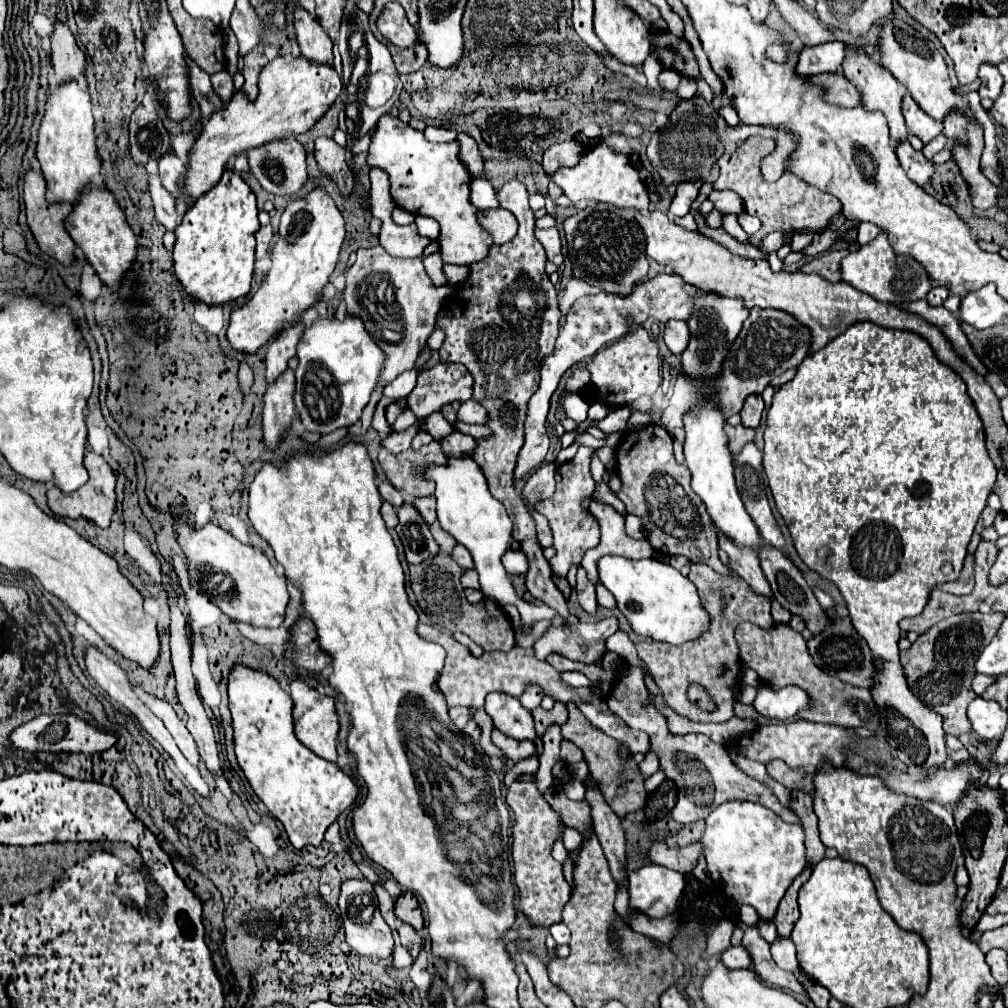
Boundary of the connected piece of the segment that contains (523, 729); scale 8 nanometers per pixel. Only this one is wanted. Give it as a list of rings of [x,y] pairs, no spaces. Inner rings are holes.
[[[492,693],[486,699],[484,709],[488,711],[490,719],[494,721],[494,727],[500,729],[504,735],[512,739],[530,739],[537,747],[537,753],[543,753],[542,739],[536,735],[534,721],[528,709],[520,705],[516,697],[504,695],[504,693]]]

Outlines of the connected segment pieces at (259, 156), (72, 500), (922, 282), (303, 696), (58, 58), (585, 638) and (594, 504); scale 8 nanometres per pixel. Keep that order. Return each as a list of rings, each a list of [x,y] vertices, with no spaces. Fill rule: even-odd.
[[[294,137],[292,139],[280,139],[276,143],[266,143],[264,147],[254,147],[252,151],[246,151],[246,157],[248,157],[248,165],[250,165],[252,175],[272,195],[280,195],[280,197],[294,195],[302,189],[302,185],[308,179],[306,151]]]
[[[88,451],[84,457],[84,465],[88,469],[88,483],[82,485],[78,491],[70,493],[70,495],[62,495],[58,489],[50,489],[48,491],[48,507],[52,509],[54,515],[58,517],[66,517],[66,519],[88,519],[92,523],[96,523],[102,529],[110,527],[112,515],[114,515],[114,505],[116,505],[116,493],[114,493],[114,483],[116,477],[112,473],[112,469],[108,467],[108,463],[96,455],[94,451]]]
[[[880,231],[880,235],[870,245],[860,247],[858,253],[850,253],[842,259],[842,281],[872,295],[874,299],[880,299],[882,303],[892,305],[904,305],[924,299],[926,293],[932,289],[926,271],[912,257],[896,255],[888,245],[884,231]]]
[[[302,681],[290,683],[290,697],[294,701],[294,733],[300,743],[326,761],[336,761],[336,737],[338,737],[338,717],[334,711],[334,699],[322,697],[316,689],[310,689]]]
[[[54,21],[54,31],[50,37],[50,43],[52,43],[50,59],[52,59],[54,71],[56,71],[58,83],[66,81],[66,79],[78,79],[80,73],[84,73],[86,61],[84,61],[84,53],[76,45],[76,39],[70,33],[66,23]]]
[[[606,617],[596,623],[576,623],[550,627],[544,637],[534,643],[538,659],[546,659],[550,653],[560,653],[572,661],[596,663],[604,653],[604,641],[618,631],[618,619]]]
[[[592,497],[590,501],[590,513],[598,519],[600,523],[600,543],[598,547],[590,549],[584,553],[582,567],[588,573],[588,579],[598,585],[600,577],[596,571],[596,561],[604,555],[620,555],[628,559],[642,559],[642,557],[652,557],[654,551],[646,539],[632,539],[624,531],[624,517],[608,503],[602,503]]]

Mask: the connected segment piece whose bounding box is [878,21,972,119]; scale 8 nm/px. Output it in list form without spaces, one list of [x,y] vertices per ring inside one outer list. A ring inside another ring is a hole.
[[[892,21],[884,23],[882,29],[880,29],[880,37],[878,37],[878,53],[880,53],[880,65],[884,65],[912,95],[912,99],[920,105],[922,111],[926,111],[930,117],[934,119],[944,119],[946,111],[950,111],[952,107],[958,107],[962,109],[966,115],[972,115],[970,107],[966,103],[962,103],[960,95],[956,95],[952,91],[952,83],[950,83],[950,77],[948,77],[948,71],[946,71],[946,63],[942,59],[942,55],[938,53],[938,49],[934,47],[934,43],[930,41],[928,43],[928,49],[930,49],[930,57],[924,57],[924,55],[918,55],[910,49],[906,49],[894,35],[894,25]]]

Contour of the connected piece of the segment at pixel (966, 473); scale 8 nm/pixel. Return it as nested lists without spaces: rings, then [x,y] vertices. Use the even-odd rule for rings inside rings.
[[[854,323],[842,335],[832,339],[832,343],[828,343],[822,351],[808,355],[798,365],[796,377],[792,381],[784,383],[782,387],[778,387],[778,391],[774,393],[774,401],[770,405],[770,411],[766,413],[762,467],[766,471],[768,487],[772,491],[774,501],[776,501],[776,509],[782,515],[782,519],[784,519],[790,535],[792,535],[792,541],[794,541],[794,547],[796,547],[800,559],[810,569],[814,569],[820,577],[832,581],[840,589],[840,593],[846,601],[854,629],[866,639],[874,659],[880,661],[880,665],[878,665],[880,673],[876,675],[876,685],[872,687],[872,697],[874,697],[878,709],[892,711],[892,713],[880,713],[880,717],[882,717],[882,721],[886,723],[886,729],[888,729],[890,747],[898,753],[898,759],[906,765],[922,765],[924,769],[942,767],[948,759],[944,729],[942,729],[942,717],[938,713],[930,711],[928,707],[924,707],[908,691],[904,671],[902,671],[902,665],[898,661],[898,639],[900,639],[898,623],[904,617],[918,617],[924,611],[924,605],[928,603],[930,591],[938,583],[956,581],[960,577],[976,521],[978,521],[982,509],[986,507],[986,499],[992,493],[992,487],[996,483],[996,467],[994,467],[994,463],[988,457],[988,451],[984,447],[982,421],[980,421],[980,417],[978,417],[978,413],[972,405],[972,399],[968,399],[964,381],[948,365],[940,363],[940,359],[932,351],[930,343],[926,339],[922,339],[920,335],[908,333],[908,331],[898,331],[898,329],[886,329],[886,327],[880,327],[880,325],[874,325],[874,323]],[[820,547],[828,547],[828,551],[830,551],[830,555],[822,561],[818,557]],[[946,563],[952,565],[948,573],[944,571]]]

